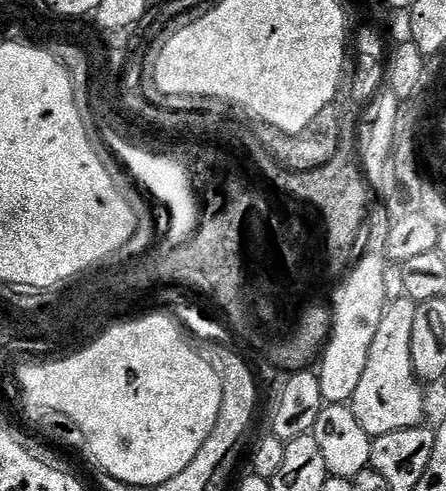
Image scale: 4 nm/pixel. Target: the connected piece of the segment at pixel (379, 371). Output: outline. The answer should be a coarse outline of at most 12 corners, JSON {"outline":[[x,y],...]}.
{"outline":[[390,303],[351,407],[371,437],[416,428],[413,369],[419,308]]}

